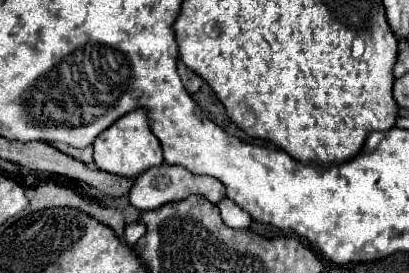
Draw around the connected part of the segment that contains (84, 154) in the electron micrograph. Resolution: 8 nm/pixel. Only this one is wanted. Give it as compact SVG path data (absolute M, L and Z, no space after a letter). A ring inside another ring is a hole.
M53 143L53 147L59 147L59 151L83 161L83 163L91 163L93 161L93 147L87 147L87 149L75 149L75 147L69 147L69 145L63 145L63 143Z

